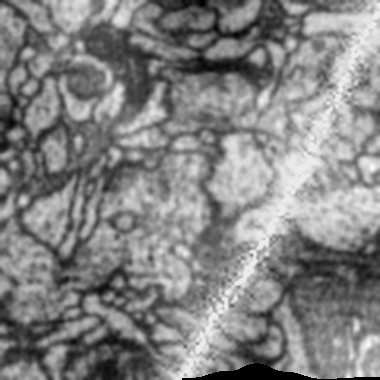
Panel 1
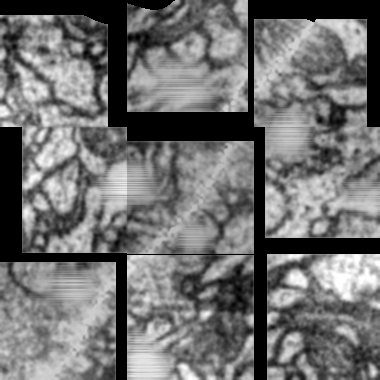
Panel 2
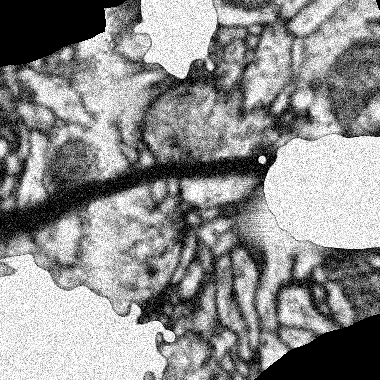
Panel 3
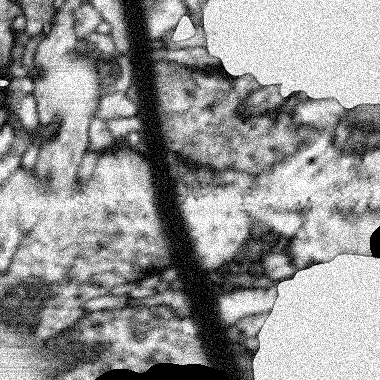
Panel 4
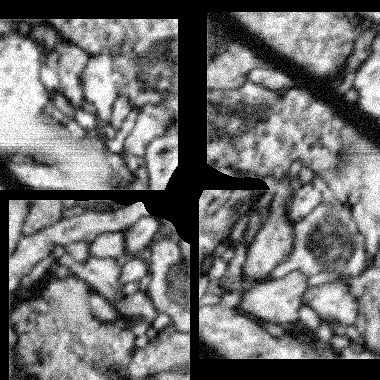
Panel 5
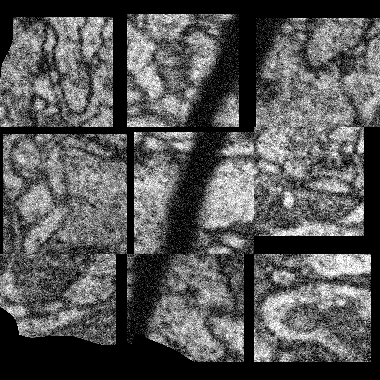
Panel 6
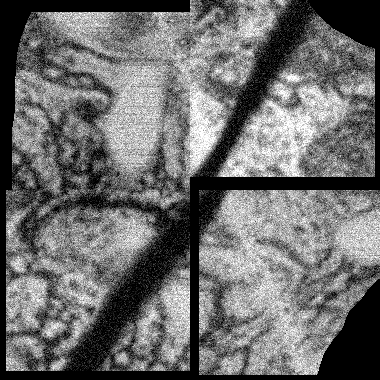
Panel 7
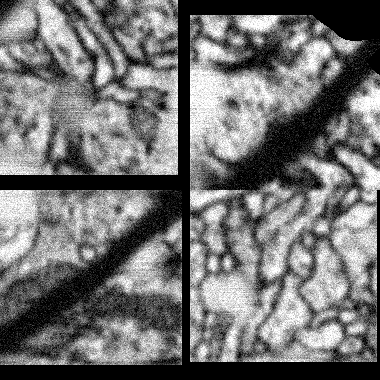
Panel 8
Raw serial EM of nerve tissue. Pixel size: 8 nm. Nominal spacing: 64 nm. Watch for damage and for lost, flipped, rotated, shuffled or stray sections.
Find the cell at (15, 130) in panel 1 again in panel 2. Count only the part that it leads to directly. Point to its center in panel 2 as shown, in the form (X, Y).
(31, 180)

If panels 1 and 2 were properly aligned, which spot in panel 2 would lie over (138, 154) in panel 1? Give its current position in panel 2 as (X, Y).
(138, 232)

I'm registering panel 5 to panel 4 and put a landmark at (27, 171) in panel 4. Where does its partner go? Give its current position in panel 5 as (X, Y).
(216, 313)

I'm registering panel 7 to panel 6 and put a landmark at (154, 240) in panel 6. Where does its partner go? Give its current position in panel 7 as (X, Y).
(272, 158)

